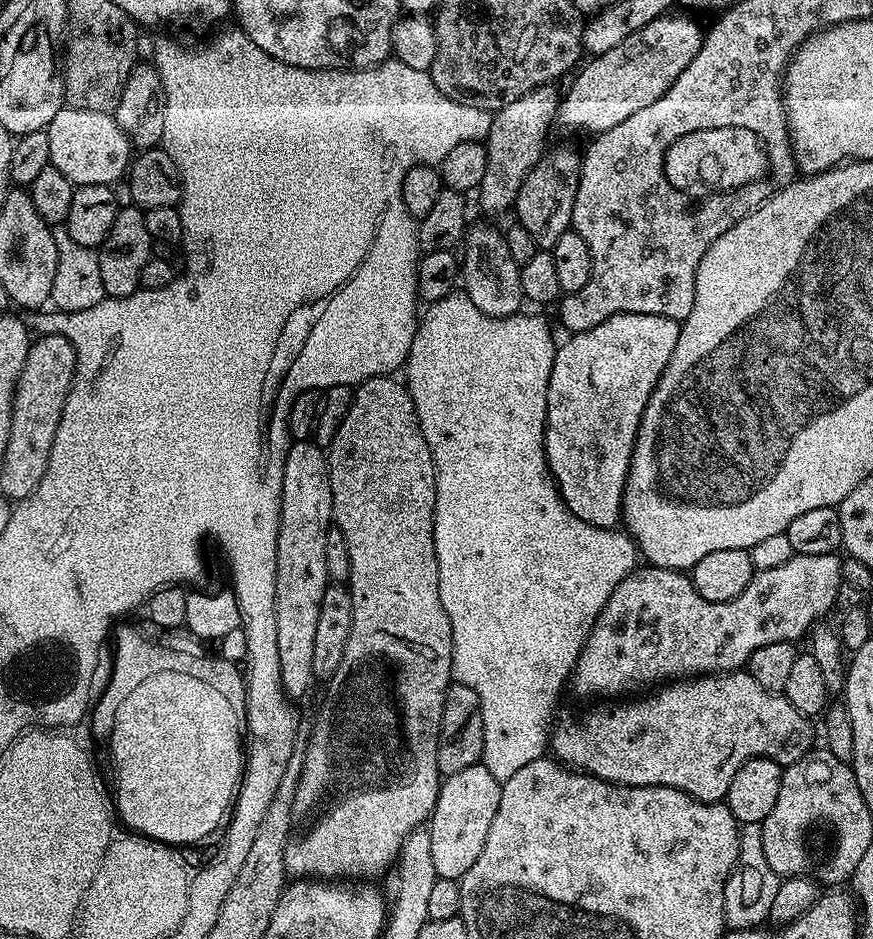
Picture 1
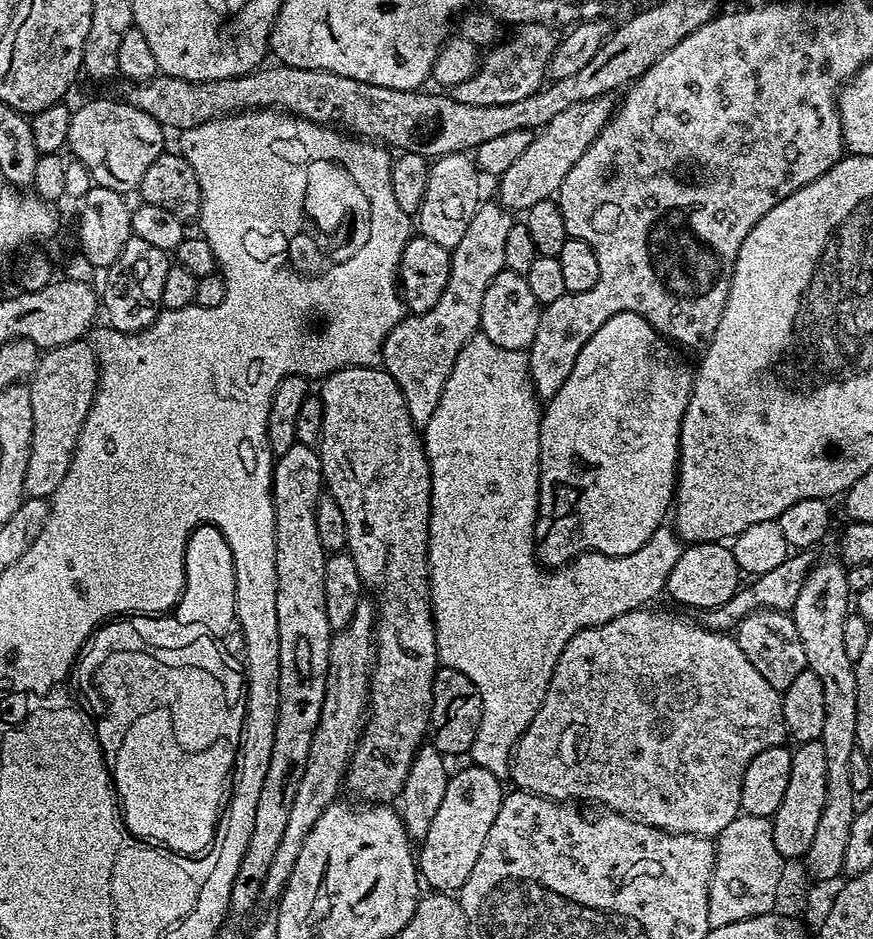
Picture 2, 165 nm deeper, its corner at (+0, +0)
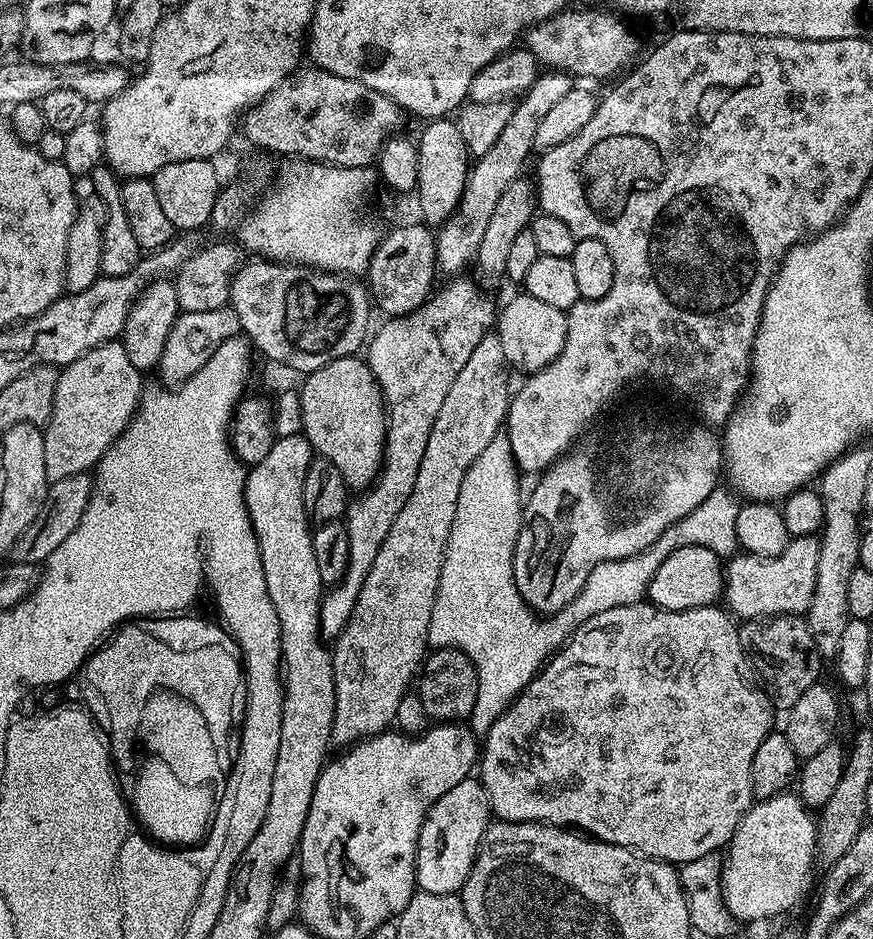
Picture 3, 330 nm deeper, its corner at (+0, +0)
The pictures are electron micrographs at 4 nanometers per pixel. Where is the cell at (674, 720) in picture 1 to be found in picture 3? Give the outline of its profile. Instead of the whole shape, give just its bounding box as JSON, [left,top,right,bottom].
[478,602,774,866]

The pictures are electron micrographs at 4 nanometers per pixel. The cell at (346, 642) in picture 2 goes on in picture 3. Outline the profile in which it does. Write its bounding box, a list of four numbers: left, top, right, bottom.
[331,336,510,746]

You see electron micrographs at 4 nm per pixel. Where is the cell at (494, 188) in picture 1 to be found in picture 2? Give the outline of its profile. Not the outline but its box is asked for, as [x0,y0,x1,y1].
[382,202,514,426]

